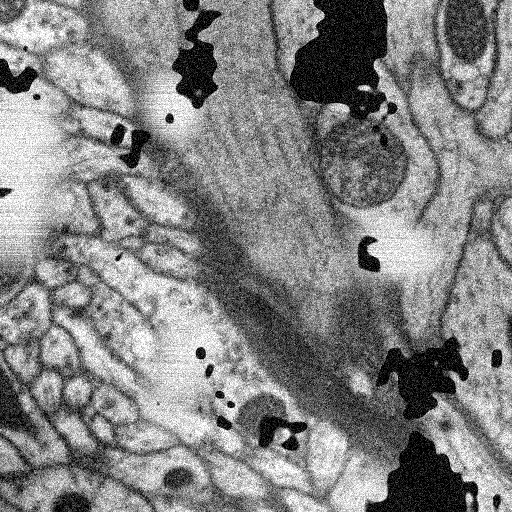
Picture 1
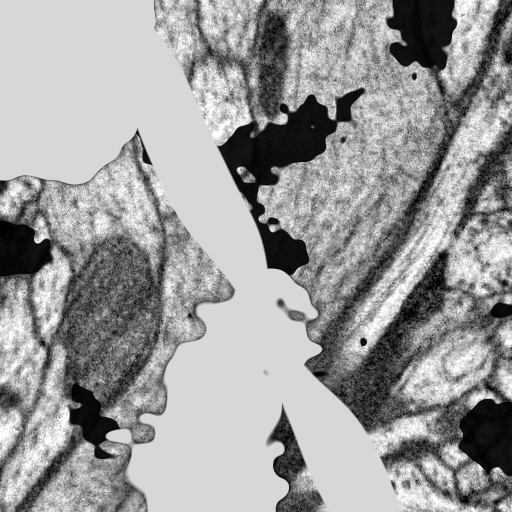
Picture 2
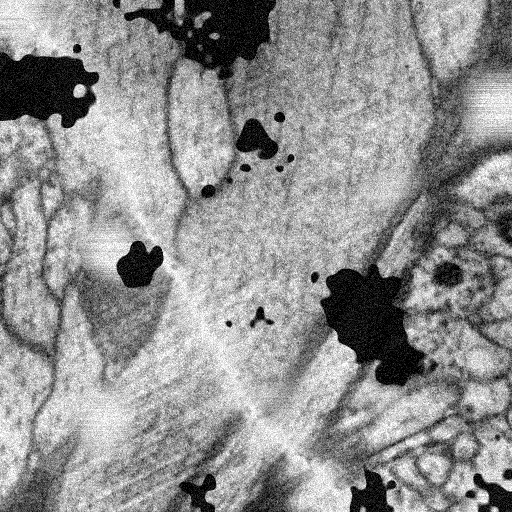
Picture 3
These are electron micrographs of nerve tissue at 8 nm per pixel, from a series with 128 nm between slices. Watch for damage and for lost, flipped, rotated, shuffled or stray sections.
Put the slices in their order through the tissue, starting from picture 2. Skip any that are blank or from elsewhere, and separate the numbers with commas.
2, 3, 1

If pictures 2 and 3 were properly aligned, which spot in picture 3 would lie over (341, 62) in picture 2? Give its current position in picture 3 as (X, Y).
(332, 81)

